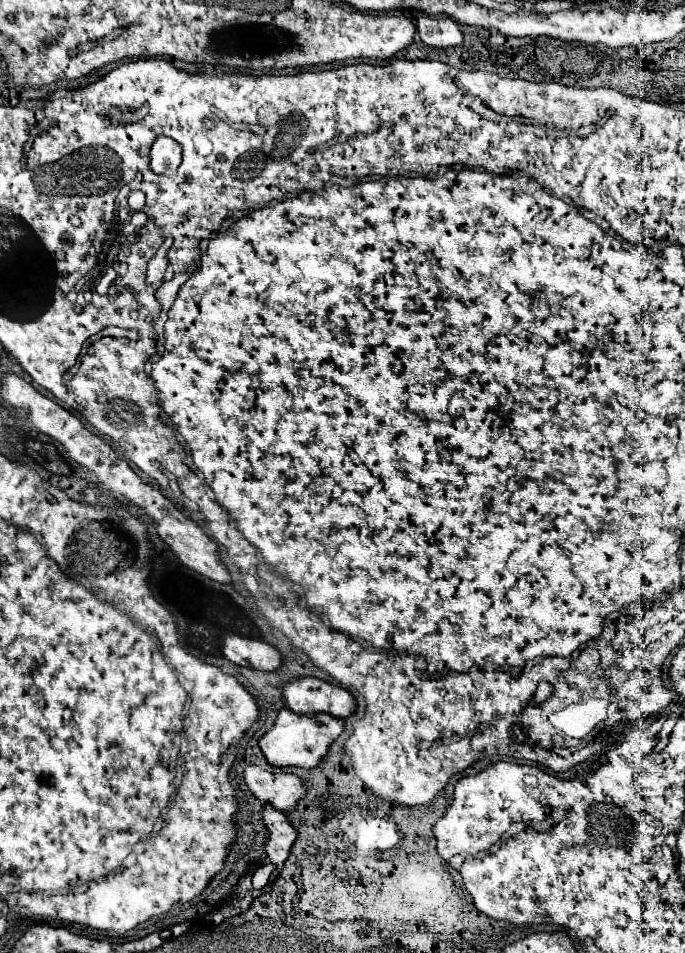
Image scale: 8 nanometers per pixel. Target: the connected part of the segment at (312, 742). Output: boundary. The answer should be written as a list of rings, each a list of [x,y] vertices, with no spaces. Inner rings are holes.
[[[283,707],[273,723],[273,727],[259,739],[259,747],[267,761],[275,767],[317,767],[327,747],[343,733],[343,721],[329,715],[329,713],[315,713],[315,715],[297,715],[291,709]]]

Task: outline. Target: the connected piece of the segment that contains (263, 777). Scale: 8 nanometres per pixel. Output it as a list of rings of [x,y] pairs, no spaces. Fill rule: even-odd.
[[[249,765],[245,769],[247,789],[261,801],[271,803],[275,809],[287,811],[305,795],[303,781],[285,769],[263,769],[259,765]]]

